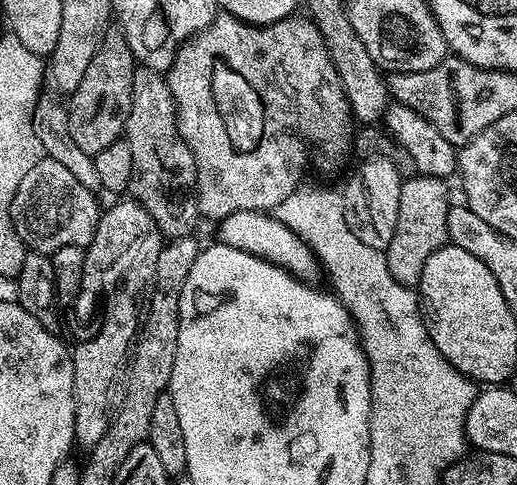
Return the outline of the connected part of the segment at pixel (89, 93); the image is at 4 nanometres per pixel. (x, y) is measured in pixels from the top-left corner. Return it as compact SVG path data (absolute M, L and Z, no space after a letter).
M110 29L103 37L99 49L95 49L95 57L91 57L91 65L87 65L83 81L79 81L67 99L71 137L75 137L75 145L79 145L83 153L98 155L107 149L107 145L124 136L125 122L131 113L133 100L134 66L131 45L127 45L124 31Z

